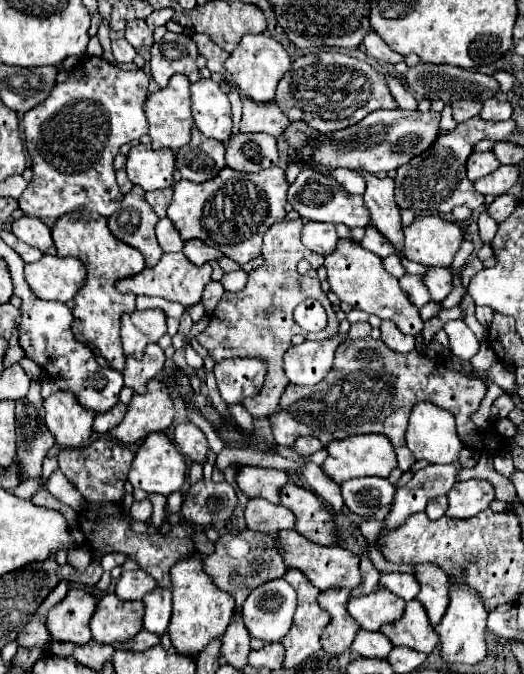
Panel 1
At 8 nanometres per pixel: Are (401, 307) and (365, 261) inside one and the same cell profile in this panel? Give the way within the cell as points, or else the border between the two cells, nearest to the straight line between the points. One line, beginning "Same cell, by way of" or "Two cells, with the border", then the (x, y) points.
Same cell, by way of (381, 291)

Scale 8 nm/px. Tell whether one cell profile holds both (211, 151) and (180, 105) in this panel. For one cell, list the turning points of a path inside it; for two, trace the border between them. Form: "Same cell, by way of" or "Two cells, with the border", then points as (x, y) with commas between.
Two cells, with the border (175, 153), (177, 153), (177, 150), (179, 150), (181, 146), (186, 146), (191, 141), (191, 128), (194, 125)

